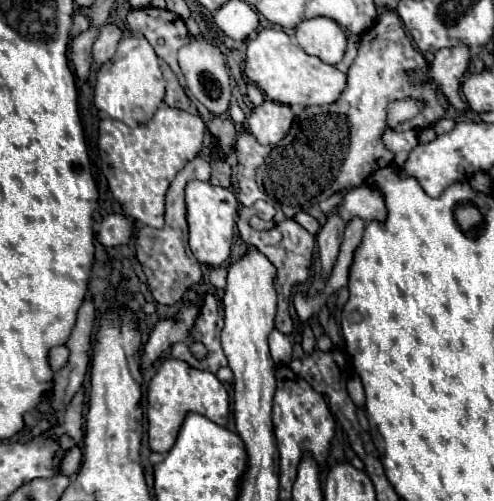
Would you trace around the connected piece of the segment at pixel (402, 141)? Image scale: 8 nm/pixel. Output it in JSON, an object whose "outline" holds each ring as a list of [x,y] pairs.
{"outline":[[[411,129],[411,131],[403,131],[403,133],[395,133],[395,131],[387,131],[383,135],[383,141],[385,145],[395,153],[395,165],[403,165],[409,151],[417,145],[417,131]]]}

